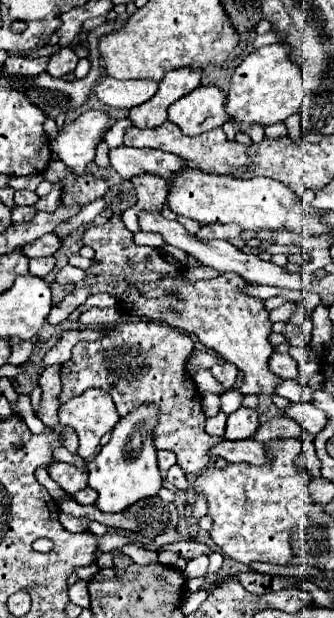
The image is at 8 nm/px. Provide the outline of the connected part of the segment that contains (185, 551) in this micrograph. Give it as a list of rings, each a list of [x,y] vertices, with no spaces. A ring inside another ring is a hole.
[[[180,541],[180,543],[174,543],[174,545],[164,545],[164,547],[160,547],[160,551],[178,553],[184,559],[192,559],[192,557],[198,557],[198,555],[210,555],[212,553],[208,545],[198,543],[198,541]]]

